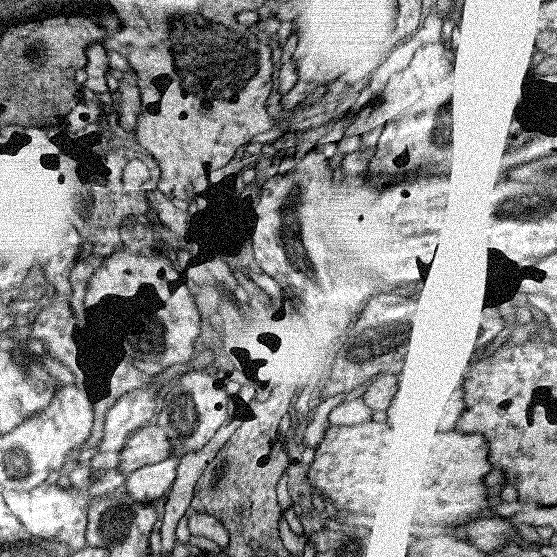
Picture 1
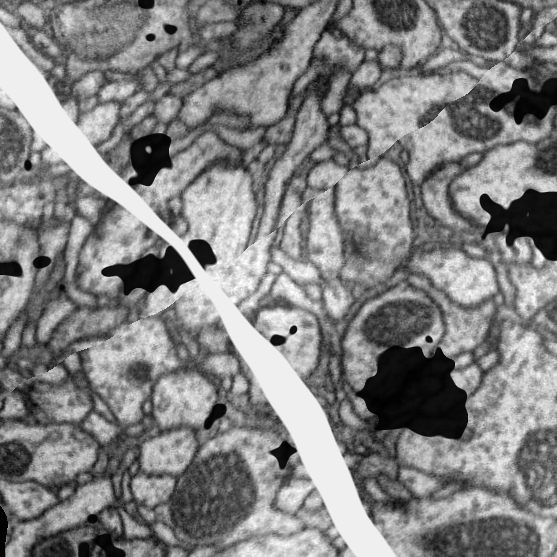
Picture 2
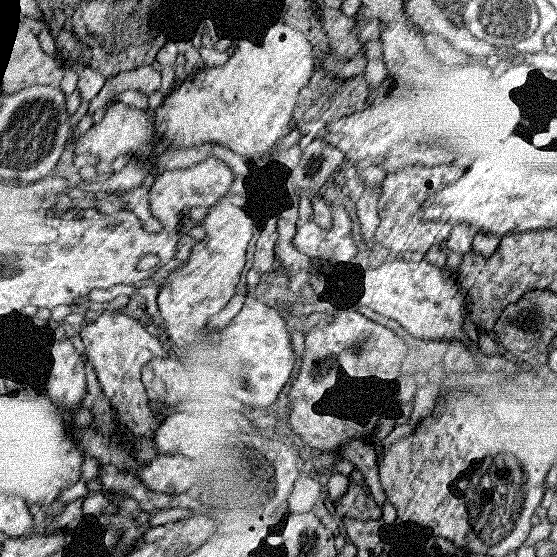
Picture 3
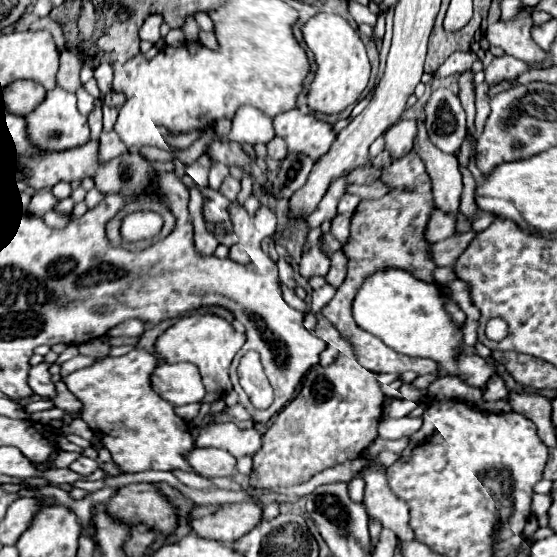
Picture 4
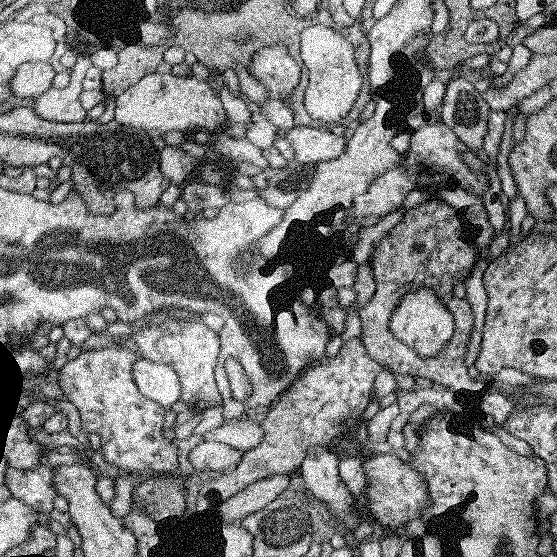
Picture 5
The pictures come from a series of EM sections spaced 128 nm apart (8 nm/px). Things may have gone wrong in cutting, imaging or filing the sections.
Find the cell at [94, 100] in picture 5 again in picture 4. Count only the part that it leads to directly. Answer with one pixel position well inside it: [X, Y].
[85, 104]

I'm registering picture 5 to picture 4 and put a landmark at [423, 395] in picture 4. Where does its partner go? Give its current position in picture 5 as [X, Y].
[434, 410]

